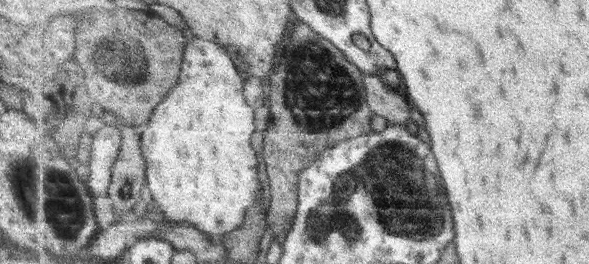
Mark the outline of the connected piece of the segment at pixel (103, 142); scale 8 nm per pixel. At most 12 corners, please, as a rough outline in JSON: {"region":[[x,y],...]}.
{"region":[[106,124],[93,134],[88,186],[109,196],[122,131]]}

